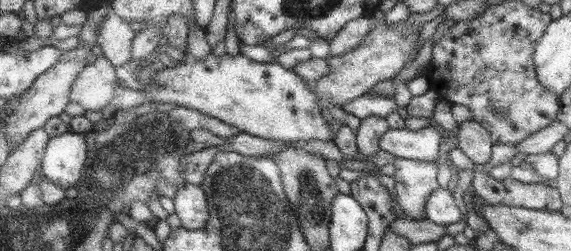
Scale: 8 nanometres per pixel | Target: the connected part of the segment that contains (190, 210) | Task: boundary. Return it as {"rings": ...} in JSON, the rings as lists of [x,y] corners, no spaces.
{"rings":[[[184,183],[176,187],[176,194],[171,199],[174,214],[180,220],[183,229],[199,229],[207,224],[210,211],[207,196],[198,185]]]}

